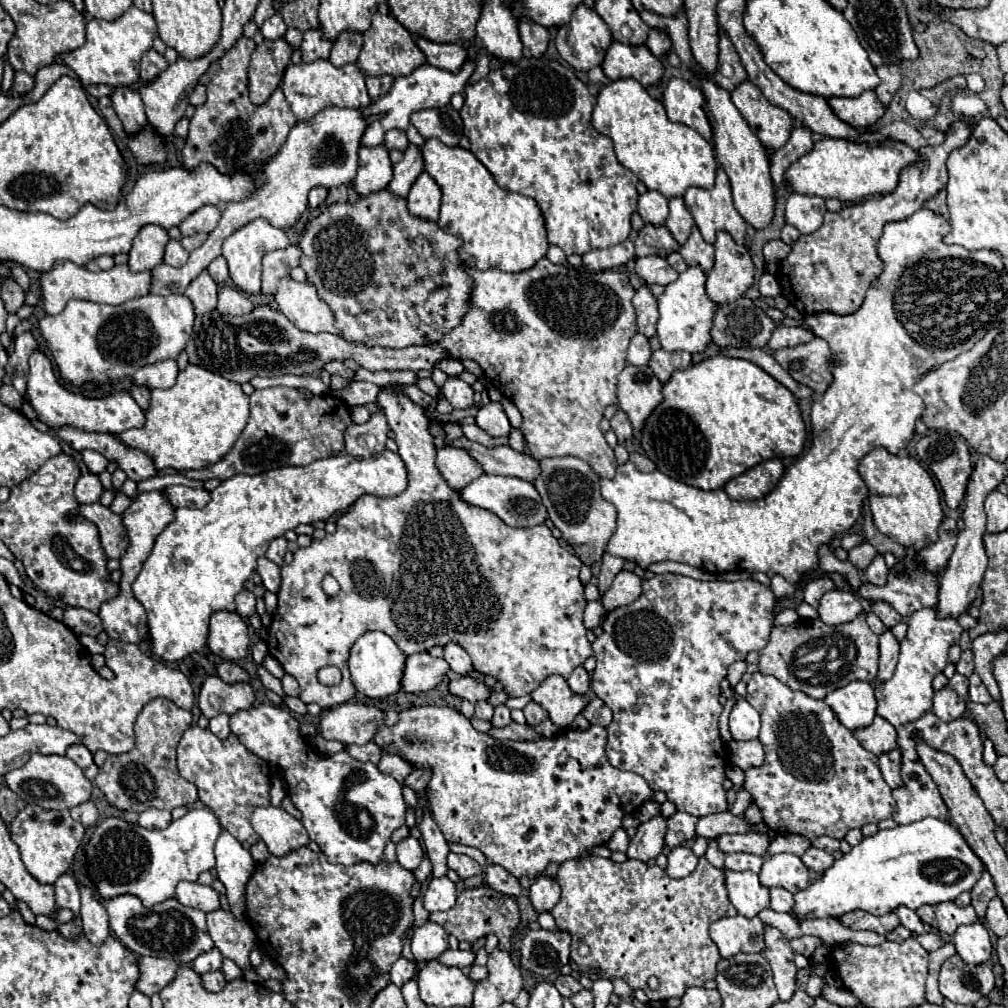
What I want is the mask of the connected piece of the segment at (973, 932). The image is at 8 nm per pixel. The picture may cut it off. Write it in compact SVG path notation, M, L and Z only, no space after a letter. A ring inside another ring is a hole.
M977 921L971 925L961 925L955 935L951 937L951 943L957 949L957 955L967 965L981 965L991 957L993 943L989 937L989 929Z

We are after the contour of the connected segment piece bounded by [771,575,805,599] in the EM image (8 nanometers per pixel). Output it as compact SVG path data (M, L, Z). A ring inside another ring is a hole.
M781 575L771 577L771 591L775 593L775 597L777 597L777 599L793 597L793 593L795 593L799 587L803 587L803 585L805 585L805 581L801 581L799 585L791 585L791 583L787 583Z

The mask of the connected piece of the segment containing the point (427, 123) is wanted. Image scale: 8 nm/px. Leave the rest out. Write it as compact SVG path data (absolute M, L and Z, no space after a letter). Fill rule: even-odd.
M451 105L417 111L411 115L411 123L425 139L435 137L449 147L459 145L459 139L463 137L463 121L459 111L455 111Z

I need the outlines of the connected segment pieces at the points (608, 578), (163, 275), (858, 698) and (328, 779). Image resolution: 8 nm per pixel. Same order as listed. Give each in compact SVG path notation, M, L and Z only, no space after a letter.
M605 553L605 555L603 555L601 571L599 571L599 585L597 585L601 595L611 587L611 581L613 581L613 577L623 569L623 563L625 563L625 559L613 557L611 553Z
M327 107L319 115L315 115L309 123L297 123L285 145L279 149L277 155L273 155L265 167L261 169L259 177L255 179L255 191L241 201L231 201L225 205L223 217L217 223L217 227L209 233L207 241L191 251L189 261L183 267L169 267L165 263L151 269L151 289L153 295L171 295L171 293L183 293L187 285L207 269L207 265L221 255L221 243L225 237L229 237L233 231L241 229L253 219L265 219L277 229L289 229L293 227L303 211L307 209L307 193L313 187L337 187L347 185L353 181L359 159L359 137L363 135L363 129L367 127L367 117L363 117L357 109L339 109L339 107Z
M853 681L841 689L835 689L825 697L825 703L849 731L871 725L877 709L873 687L865 681Z
M259 705L235 713L231 717L231 733L255 755L281 767L289 797L301 811L301 823L329 863L355 865L383 859L383 849L391 841L393 831L405 823L407 805L401 783L381 773L377 765L353 759L347 751L335 755L317 753L299 735L299 723L293 715L275 705Z

